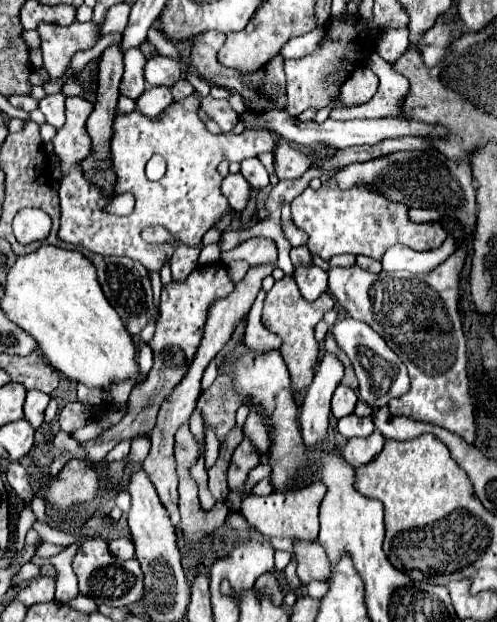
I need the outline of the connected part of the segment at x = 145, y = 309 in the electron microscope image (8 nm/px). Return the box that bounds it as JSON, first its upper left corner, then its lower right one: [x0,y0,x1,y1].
[80,249,158,335]

